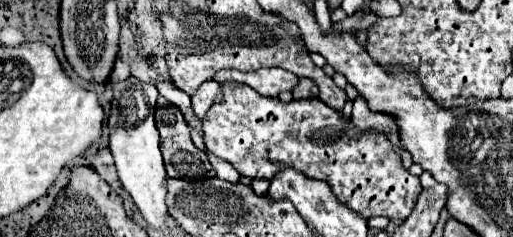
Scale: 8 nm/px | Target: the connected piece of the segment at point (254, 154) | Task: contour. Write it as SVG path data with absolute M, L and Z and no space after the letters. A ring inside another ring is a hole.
M225 83L225 89L215 99L207 117L203 119L203 141L211 153L229 161L245 177L265 177L271 179L283 165L293 165L297 171L313 179L323 179L331 185L335 197L349 209L357 211L365 219L383 215L389 219L405 219L415 207L421 193L419 177L411 175L403 165L401 157L393 153L393 145L385 139L385 133L377 131L357 131L351 119L343 111L331 109L321 99L293 99L283 103L281 99L263 97L255 89L245 85Z

